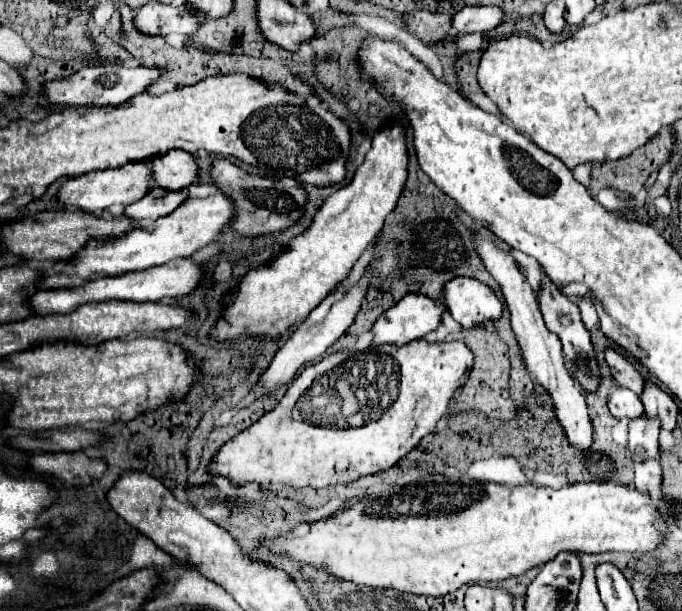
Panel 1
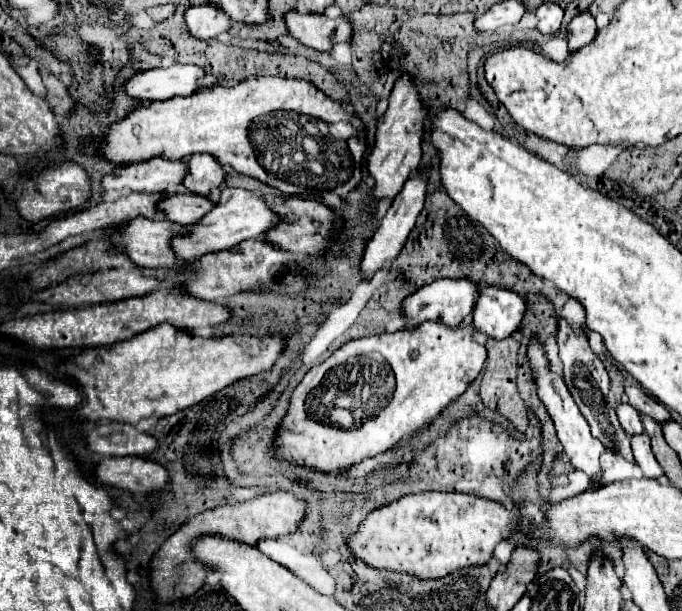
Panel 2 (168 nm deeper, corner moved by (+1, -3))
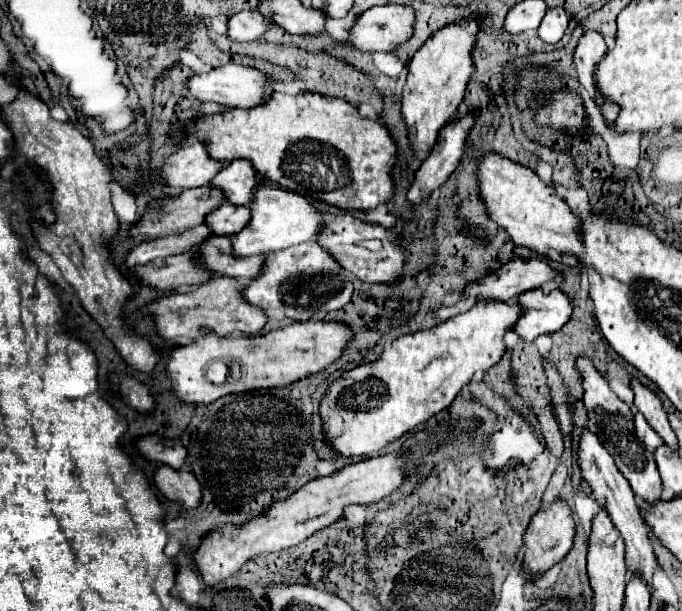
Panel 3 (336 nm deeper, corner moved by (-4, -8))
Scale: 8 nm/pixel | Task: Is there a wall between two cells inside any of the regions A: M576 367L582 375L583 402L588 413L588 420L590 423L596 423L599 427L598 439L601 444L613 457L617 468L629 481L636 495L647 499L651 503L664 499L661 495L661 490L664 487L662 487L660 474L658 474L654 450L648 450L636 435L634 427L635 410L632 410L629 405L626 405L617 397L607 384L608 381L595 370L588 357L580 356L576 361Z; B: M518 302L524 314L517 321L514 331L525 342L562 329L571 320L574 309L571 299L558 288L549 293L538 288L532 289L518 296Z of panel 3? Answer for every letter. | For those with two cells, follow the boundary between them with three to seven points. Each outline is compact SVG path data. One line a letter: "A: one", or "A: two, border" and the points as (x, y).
A: one
B: one

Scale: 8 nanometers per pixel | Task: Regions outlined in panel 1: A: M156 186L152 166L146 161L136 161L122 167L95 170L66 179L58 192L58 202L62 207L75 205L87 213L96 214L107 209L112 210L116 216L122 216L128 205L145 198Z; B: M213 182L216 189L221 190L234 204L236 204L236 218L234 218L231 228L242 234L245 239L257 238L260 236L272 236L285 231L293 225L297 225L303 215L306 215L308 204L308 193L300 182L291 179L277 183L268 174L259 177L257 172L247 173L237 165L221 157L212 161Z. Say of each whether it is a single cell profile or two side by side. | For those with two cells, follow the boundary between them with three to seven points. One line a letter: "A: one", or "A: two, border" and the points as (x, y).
A: one
B: one

